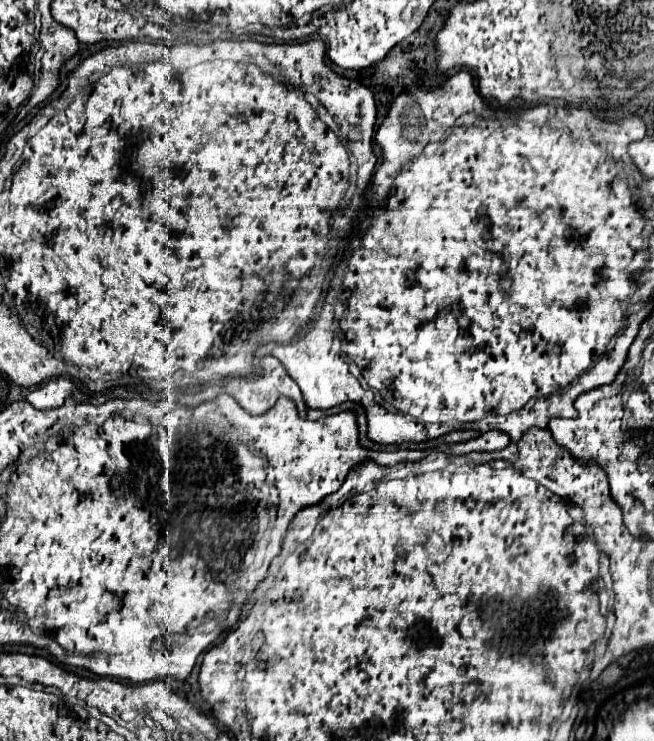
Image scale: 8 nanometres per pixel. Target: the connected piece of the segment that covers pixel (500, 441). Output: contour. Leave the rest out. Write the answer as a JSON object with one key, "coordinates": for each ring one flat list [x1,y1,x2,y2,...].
{"coordinates":[[492,430,492,432,486,432,486,434,480,434,480,448,474,448,474,450,480,450,480,452,494,452,494,450,502,450,510,444,510,438,508,434,504,432,498,432,498,430]]}

